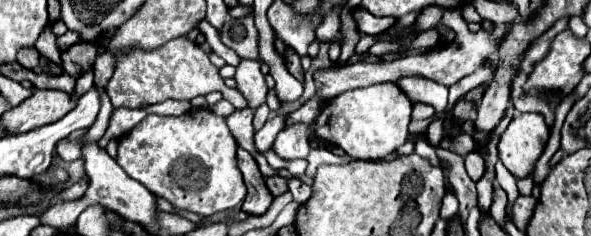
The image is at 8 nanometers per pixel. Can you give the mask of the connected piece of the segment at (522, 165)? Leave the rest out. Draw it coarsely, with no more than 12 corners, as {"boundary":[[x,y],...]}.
{"boundary":[[519,114],[497,144],[499,160],[525,178],[543,154],[543,114]]}

